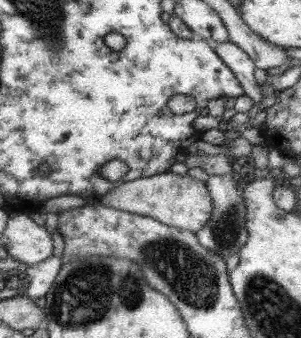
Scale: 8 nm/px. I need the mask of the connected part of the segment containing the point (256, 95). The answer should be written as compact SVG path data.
M209 41L210 45L218 52L218 56L238 76L238 81L242 83L245 96L251 98L255 104L261 103L265 97L262 93L262 86L257 83L253 71L255 71L255 62L243 51L230 41L219 43L218 41Z

